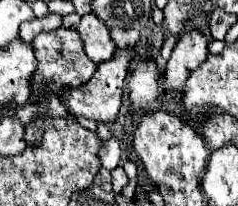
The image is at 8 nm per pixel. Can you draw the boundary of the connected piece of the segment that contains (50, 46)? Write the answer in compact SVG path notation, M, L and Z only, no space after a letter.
M62 26L52 32L42 32L34 38L32 44L38 58L38 68L32 76L32 88L42 88L46 82L46 94L42 100L48 98L48 92L58 94L62 88L78 88L86 84L86 80L90 80L96 70L96 64L86 56L82 48L82 38L76 30L68 30Z

